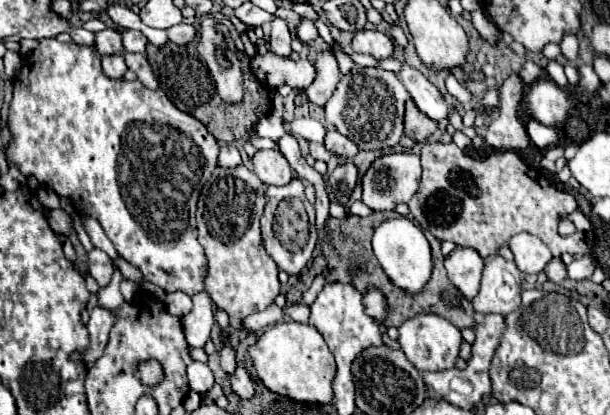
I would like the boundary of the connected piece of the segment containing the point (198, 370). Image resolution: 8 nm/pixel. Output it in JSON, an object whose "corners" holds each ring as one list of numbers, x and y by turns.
{"corners":[[192,362,186,372,188,372,190,390,196,392,196,394,206,394,214,386,214,374,206,364]]}

